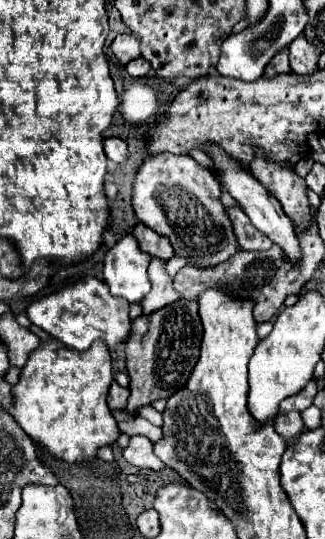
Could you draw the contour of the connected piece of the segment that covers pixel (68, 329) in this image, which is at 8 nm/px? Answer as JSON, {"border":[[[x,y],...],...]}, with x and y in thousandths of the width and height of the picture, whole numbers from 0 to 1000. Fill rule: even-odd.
{"border":[[[283,512],[185,542],[166,542],[117,560],[98,560],[86,568],[86,590],[98,601],[123,605],[135,616],[148,616],[209,646],[246,653],[271,649],[295,631],[314,631],[338,649],[351,649],[363,638],[382,638],[400,627],[406,609],[400,560],[345,549],[326,527]]]}

